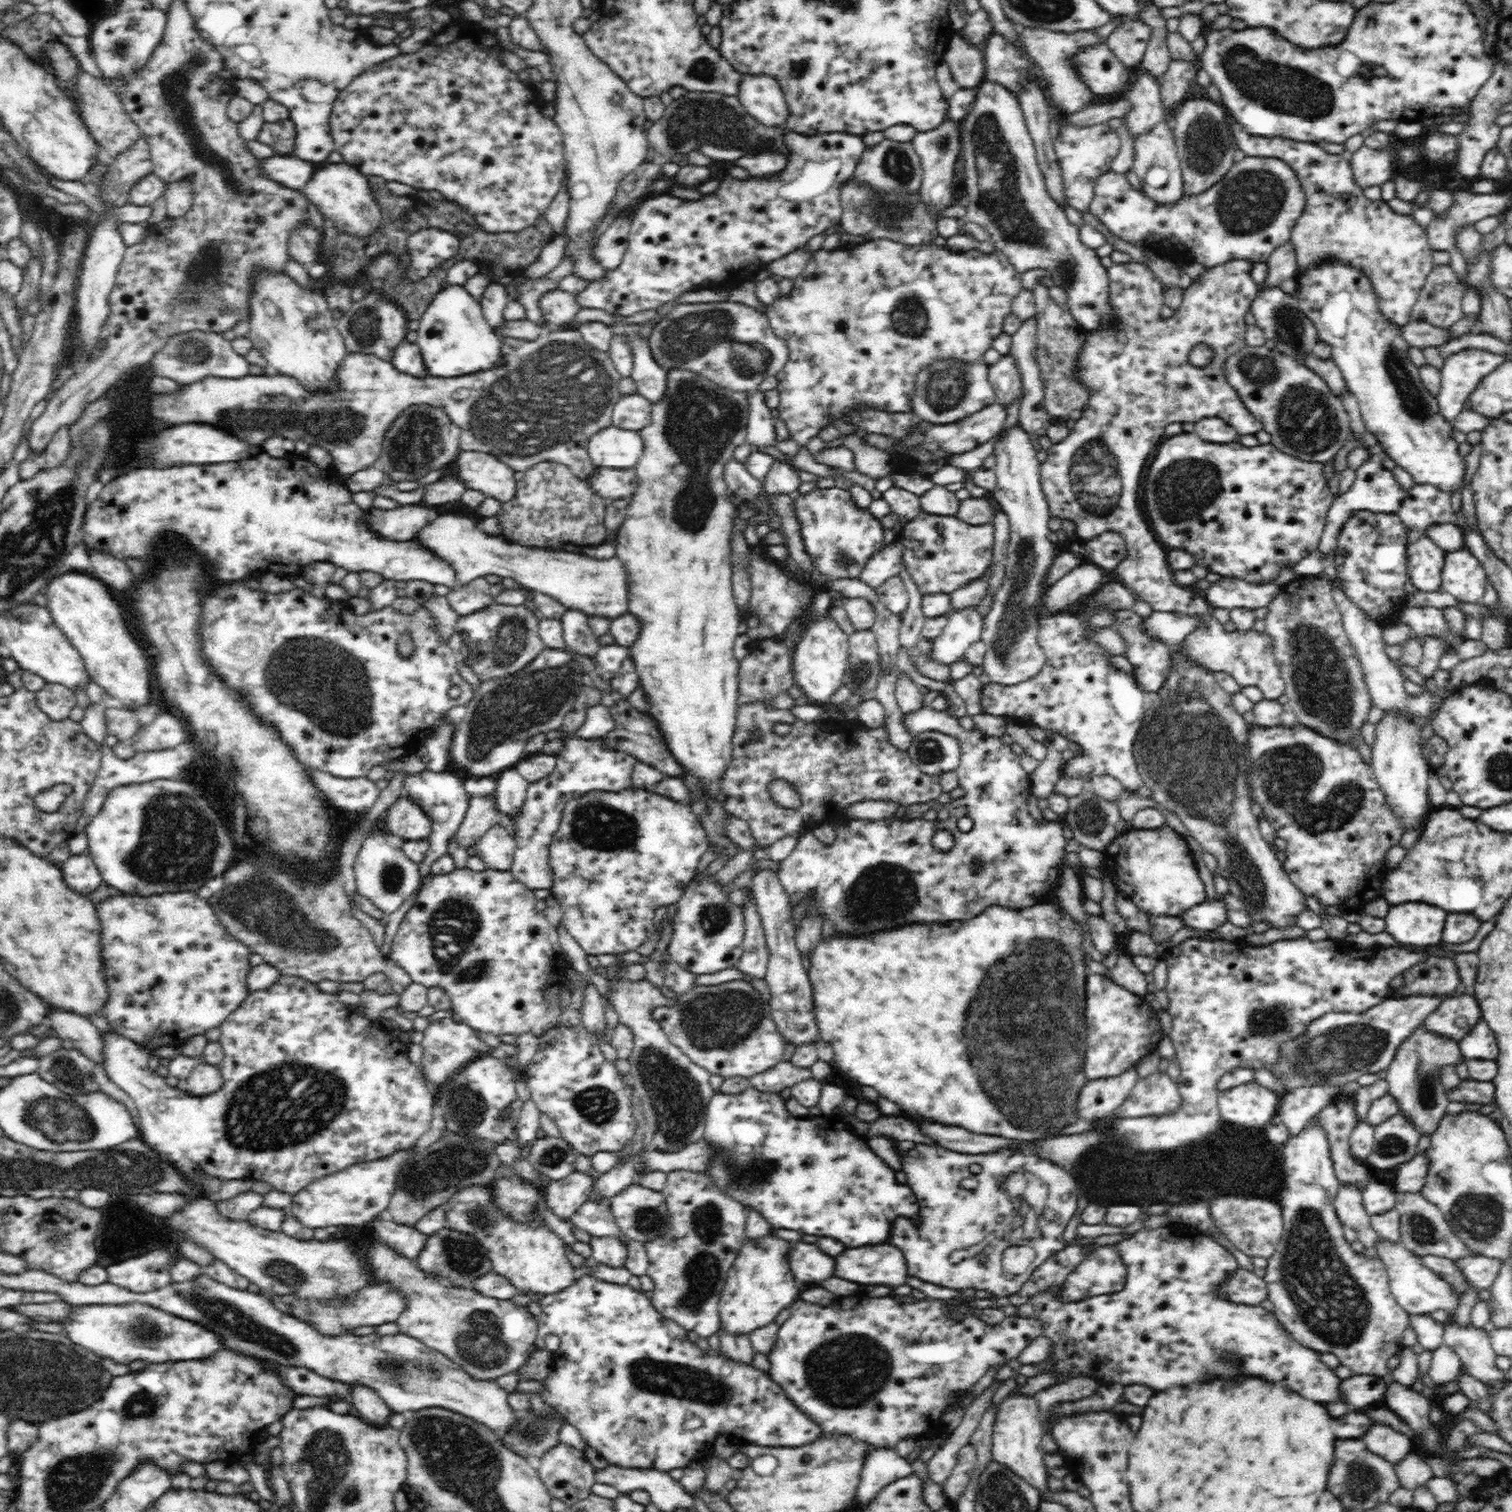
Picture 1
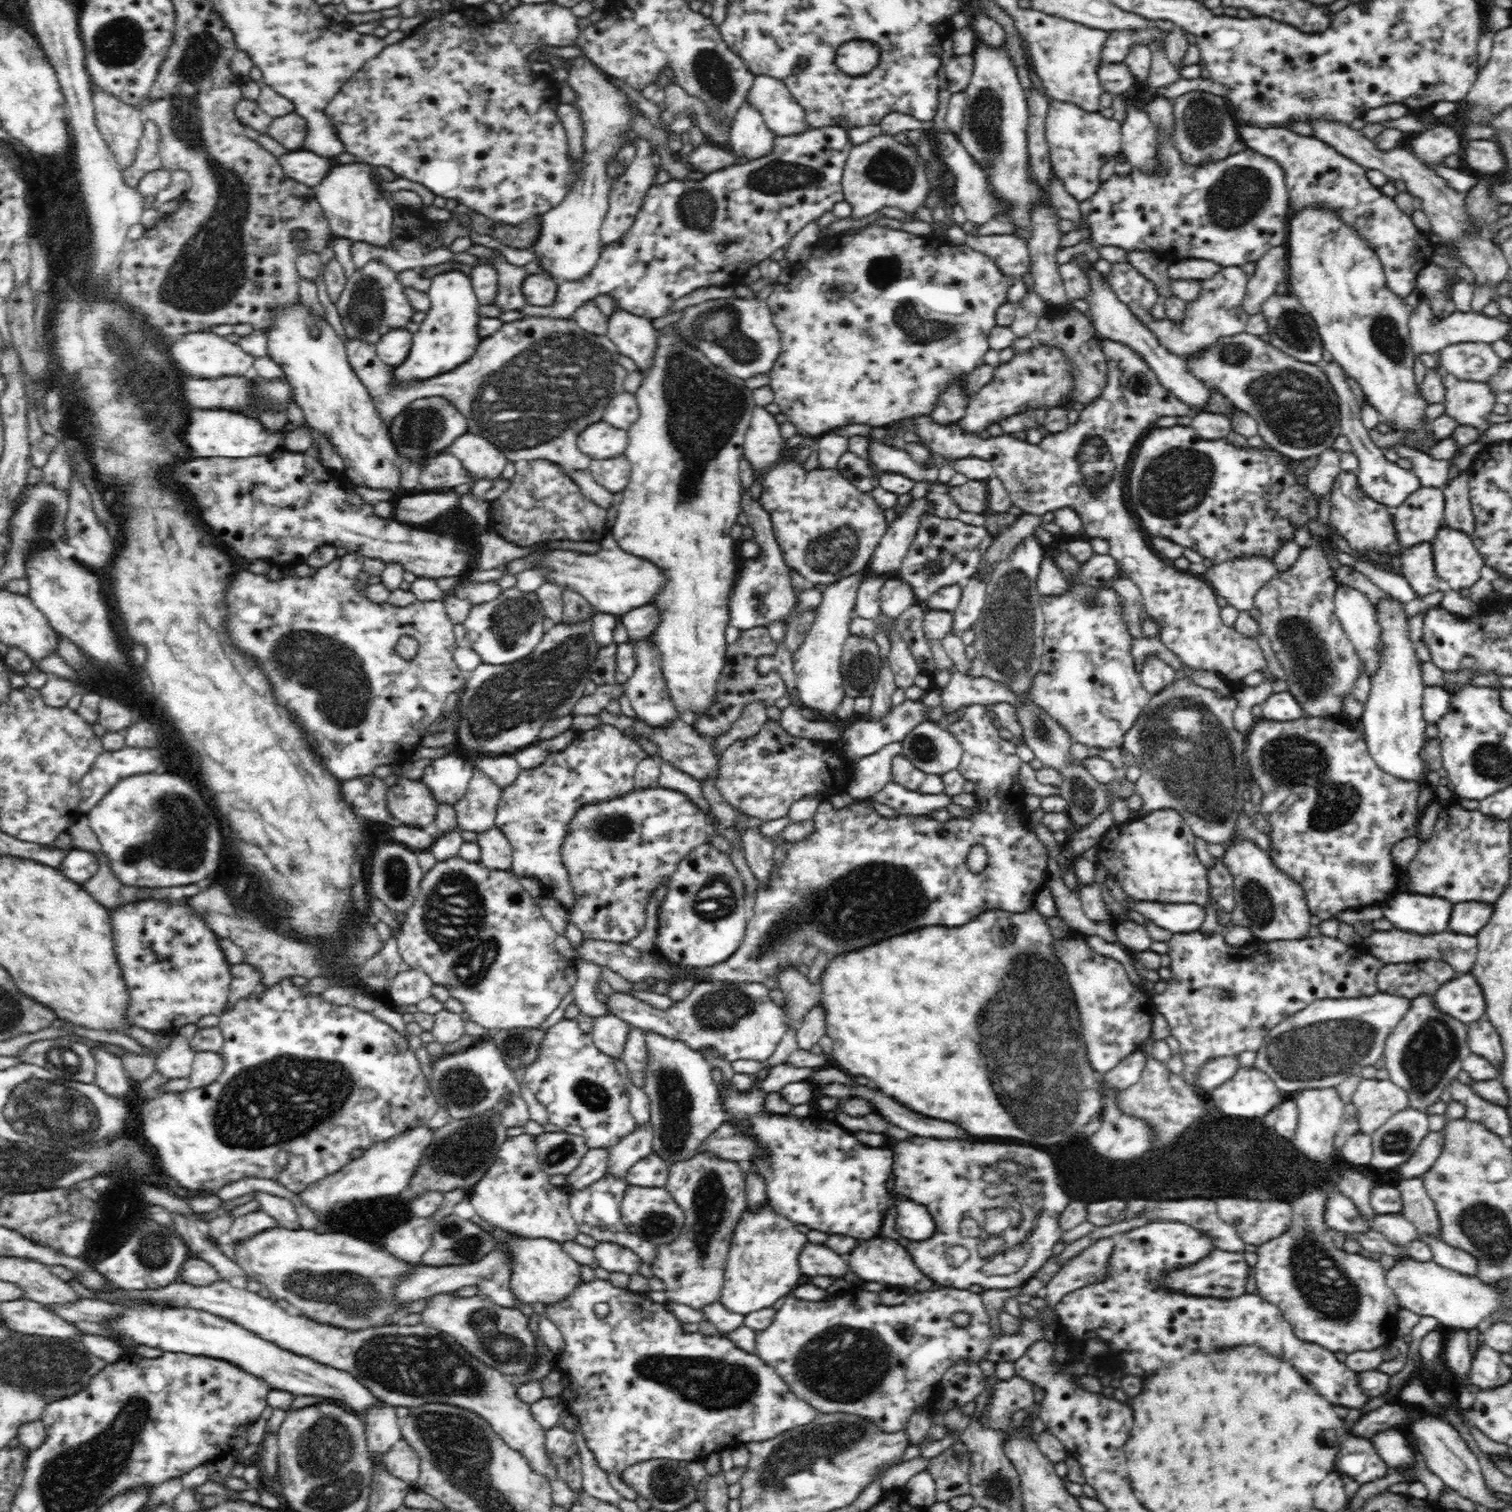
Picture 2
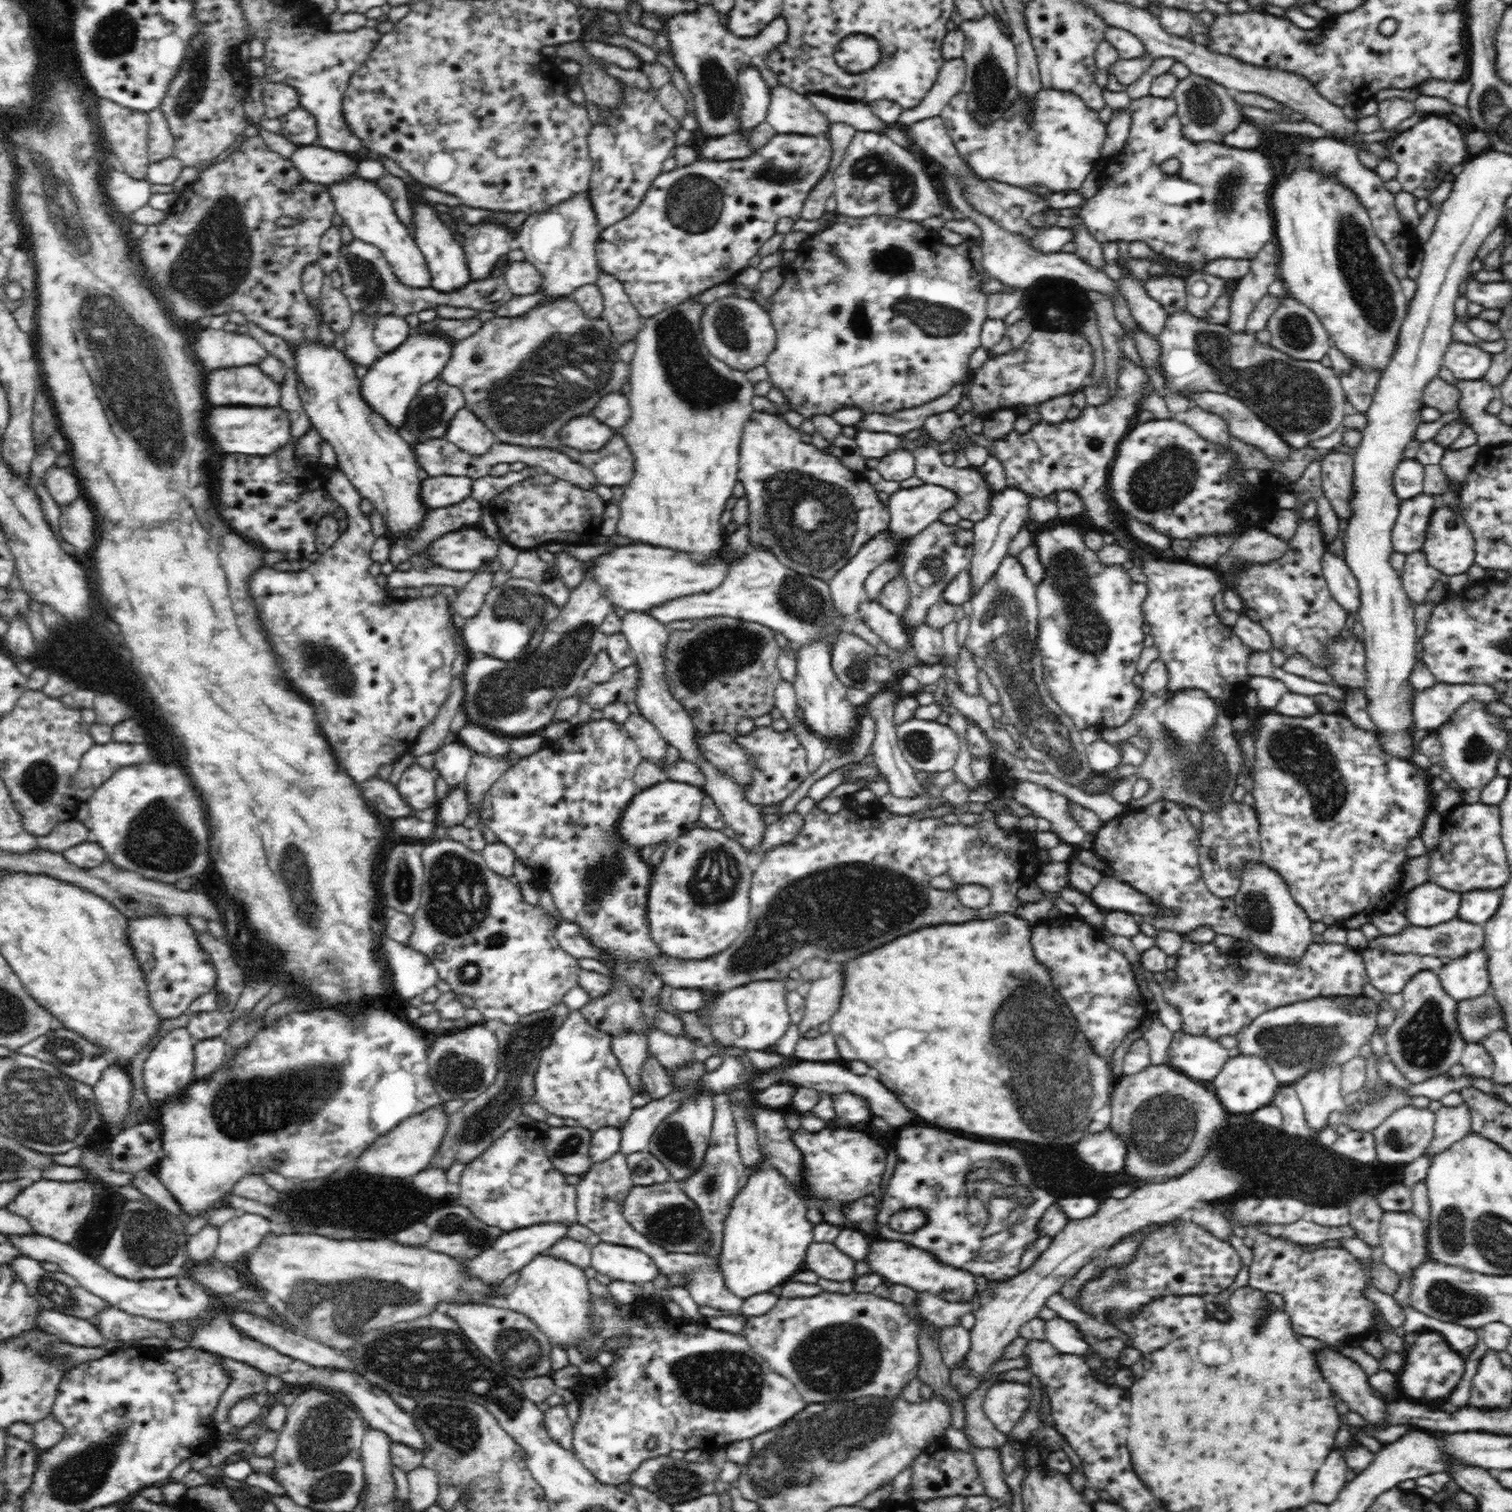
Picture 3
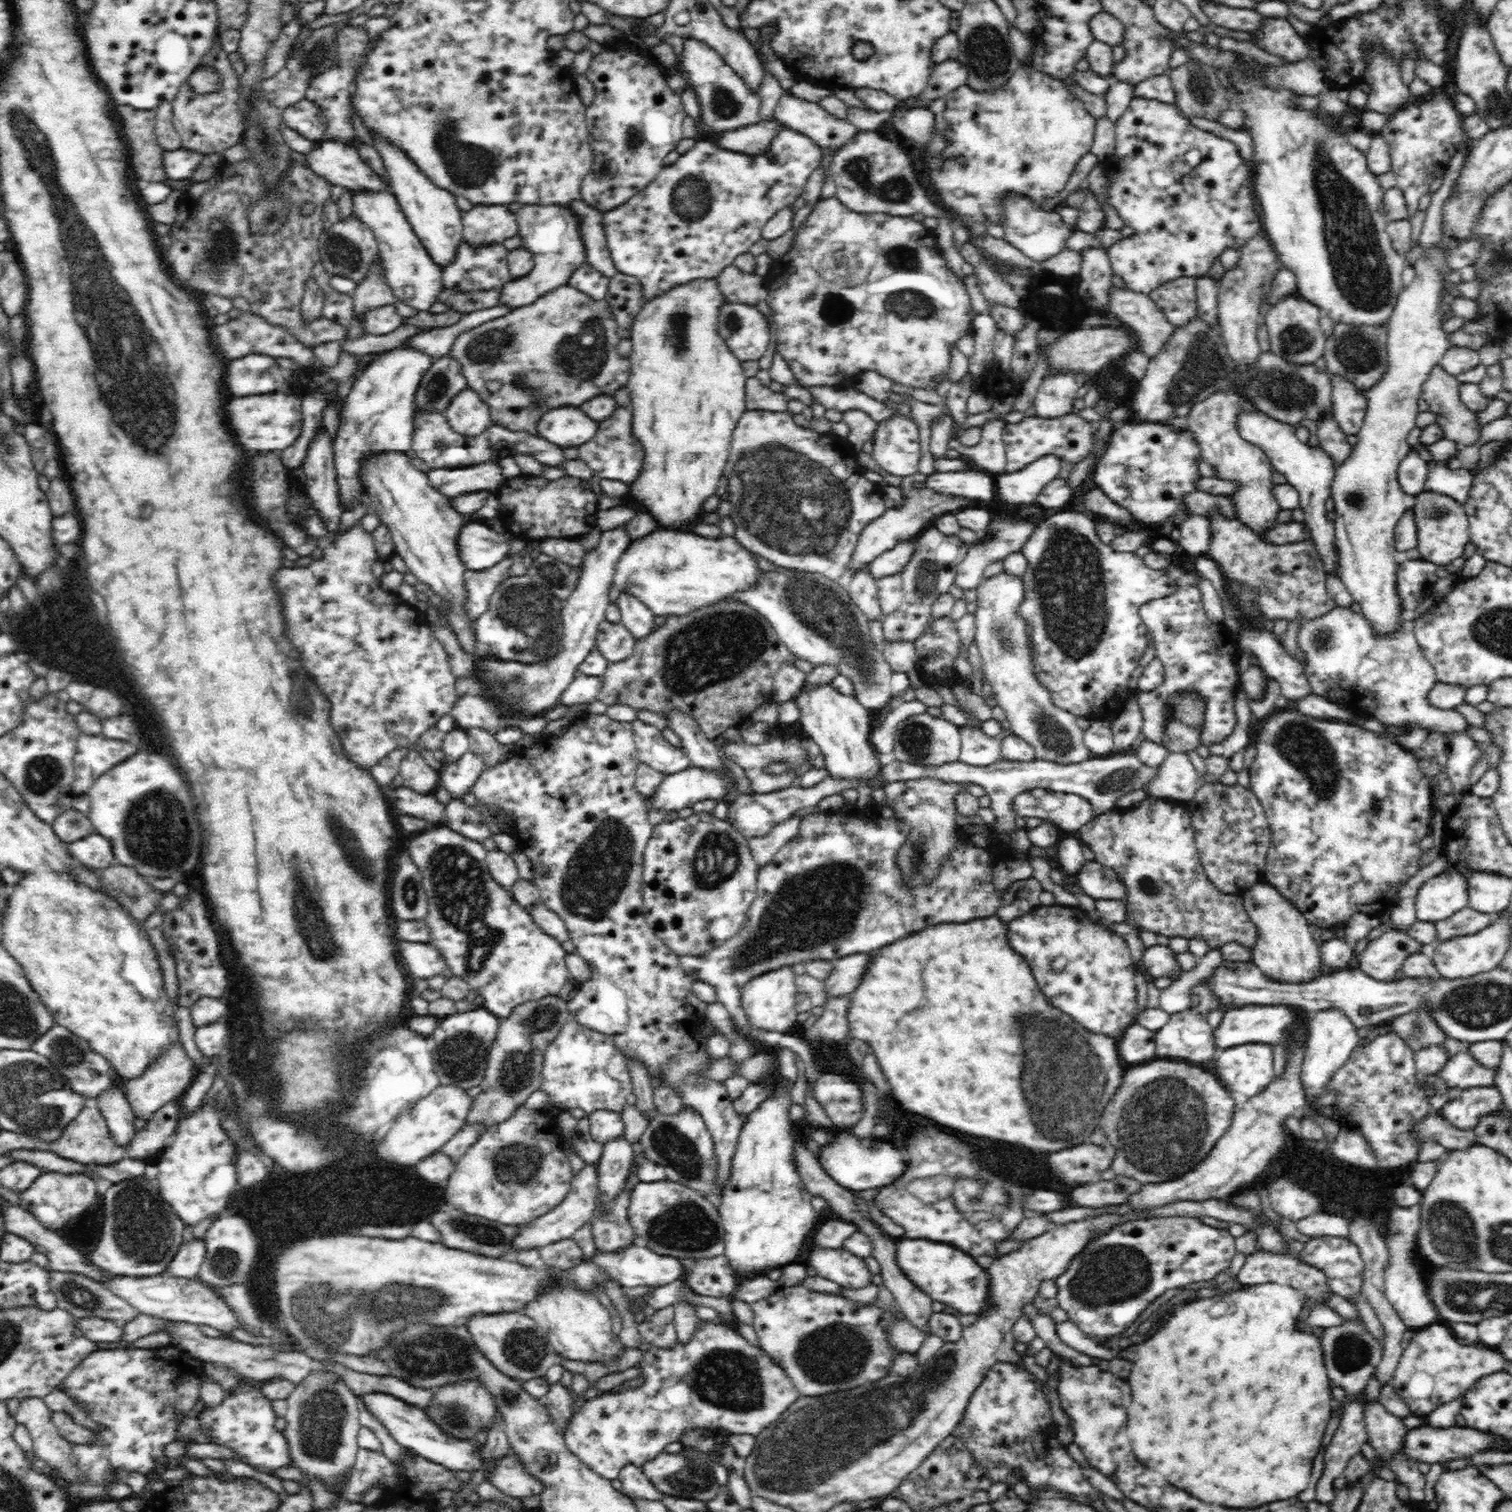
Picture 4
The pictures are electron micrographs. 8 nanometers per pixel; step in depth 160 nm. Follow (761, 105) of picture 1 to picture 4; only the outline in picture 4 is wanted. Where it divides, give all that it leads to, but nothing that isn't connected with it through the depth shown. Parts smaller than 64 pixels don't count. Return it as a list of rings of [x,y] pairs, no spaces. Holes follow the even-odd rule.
[[[790,90],[782,92],[776,107],[773,110],[774,120],[782,128],[795,130],[811,138],[822,149],[836,149],[841,147],[844,142],[848,142],[859,131],[847,120],[839,120],[830,115],[819,103],[806,101],[794,96]]]

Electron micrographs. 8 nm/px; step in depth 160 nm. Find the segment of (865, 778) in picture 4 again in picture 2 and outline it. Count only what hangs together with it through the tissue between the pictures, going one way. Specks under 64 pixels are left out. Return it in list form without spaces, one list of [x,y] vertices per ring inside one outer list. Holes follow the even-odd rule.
[[[867,566],[860,573],[841,578],[823,588],[822,602],[816,609],[815,621],[802,644],[793,652],[793,669],[796,691],[802,707],[818,710],[822,716],[830,716],[843,701],[843,676],[841,656],[846,639],[851,635],[848,622],[855,616],[854,604],[860,583],[868,575]]]

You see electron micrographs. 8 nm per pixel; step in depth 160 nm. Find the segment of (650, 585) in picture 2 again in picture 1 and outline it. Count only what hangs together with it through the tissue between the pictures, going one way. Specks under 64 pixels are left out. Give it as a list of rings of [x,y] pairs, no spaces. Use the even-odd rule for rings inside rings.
[[[444,514],[444,516],[433,517],[422,530],[414,534],[414,539],[432,551],[434,555],[438,555],[440,559],[451,564],[452,569],[455,570],[457,588],[462,588],[479,576],[494,574],[502,579],[511,578],[534,593],[539,592],[551,596],[566,609],[584,611],[584,614],[588,616],[613,619],[626,614],[627,602],[630,600],[630,579],[627,578],[627,569],[618,558],[592,560],[588,556],[580,556],[580,554],[572,554],[572,552],[525,547],[502,535],[485,533],[482,528],[478,528],[478,524],[472,518],[460,516],[460,514]]]

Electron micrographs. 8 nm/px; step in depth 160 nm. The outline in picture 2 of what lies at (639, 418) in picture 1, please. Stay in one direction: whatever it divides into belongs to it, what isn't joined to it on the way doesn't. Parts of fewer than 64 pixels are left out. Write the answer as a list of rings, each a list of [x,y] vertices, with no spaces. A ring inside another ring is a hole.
[[[626,391],[617,394],[606,406],[602,421],[615,428],[628,431],[640,418],[635,394]]]

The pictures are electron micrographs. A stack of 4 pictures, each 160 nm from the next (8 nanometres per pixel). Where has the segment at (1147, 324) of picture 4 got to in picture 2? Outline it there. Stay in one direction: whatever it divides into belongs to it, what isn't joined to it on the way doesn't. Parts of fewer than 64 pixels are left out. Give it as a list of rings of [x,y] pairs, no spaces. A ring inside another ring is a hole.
[[[972,233],[967,234],[963,244],[989,256],[1004,275],[1016,280],[1030,270],[1028,247],[1020,237],[1012,234],[976,236]]]

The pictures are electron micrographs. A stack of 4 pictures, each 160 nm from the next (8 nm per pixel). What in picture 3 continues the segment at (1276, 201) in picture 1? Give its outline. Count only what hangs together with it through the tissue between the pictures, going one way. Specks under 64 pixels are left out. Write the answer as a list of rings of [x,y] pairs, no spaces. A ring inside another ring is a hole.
[[[1148,95],[1131,99],[1129,113],[1131,129],[1124,148],[1115,154],[1118,162],[1103,168],[1098,176],[1097,193],[1078,209],[1089,233],[1098,242],[1146,242],[1156,254],[1164,254],[1188,274],[1208,261],[1227,258],[1253,261],[1265,244],[1274,242],[1268,199],[1276,173],[1264,154],[1256,152],[1257,149],[1244,150],[1210,141],[1192,143],[1183,134],[1177,104],[1172,97]],[[1170,158],[1179,160],[1180,169],[1175,174],[1162,173],[1160,164]]]

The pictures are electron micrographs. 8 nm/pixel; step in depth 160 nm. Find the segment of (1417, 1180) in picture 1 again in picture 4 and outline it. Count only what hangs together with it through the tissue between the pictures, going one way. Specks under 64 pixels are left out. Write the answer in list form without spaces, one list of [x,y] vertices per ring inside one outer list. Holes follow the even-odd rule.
[[[1494,1086],[1472,1087],[1459,1097],[1447,1101],[1439,1110],[1442,1119],[1462,1131],[1472,1129],[1478,1120],[1490,1112],[1502,1110],[1503,1096]]]

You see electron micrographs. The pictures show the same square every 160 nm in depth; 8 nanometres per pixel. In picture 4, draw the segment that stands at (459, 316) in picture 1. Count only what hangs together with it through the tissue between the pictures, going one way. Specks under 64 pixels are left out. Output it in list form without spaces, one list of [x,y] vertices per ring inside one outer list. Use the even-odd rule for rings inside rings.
[[[374,138],[374,146],[380,153],[389,176],[388,179],[391,180],[388,190],[397,198],[407,221],[428,254],[431,255],[432,261],[444,270],[453,262],[457,248],[462,242],[462,212],[458,212],[454,195],[436,186],[428,175],[424,174],[423,170],[420,170],[419,166],[407,157],[407,154],[386,139]],[[412,347],[386,351],[366,364],[355,378],[341,410],[341,423],[333,442],[333,461],[341,505],[356,506],[365,501],[360,485],[360,460],[374,452],[410,452],[418,409],[415,396],[424,373],[434,357]]]

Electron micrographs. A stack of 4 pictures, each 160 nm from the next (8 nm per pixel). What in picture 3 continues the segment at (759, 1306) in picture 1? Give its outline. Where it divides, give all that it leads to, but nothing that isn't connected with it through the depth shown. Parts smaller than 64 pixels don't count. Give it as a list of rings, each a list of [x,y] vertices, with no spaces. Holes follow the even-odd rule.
[[[762,1157],[756,1167],[750,1168],[749,1178],[729,1207],[723,1230],[720,1268],[725,1288],[743,1302],[791,1281],[792,1276],[795,1276],[796,1272],[802,1268],[808,1246],[814,1242],[812,1240],[814,1224],[806,1220],[808,1205],[792,1188],[791,1182],[780,1174],[780,1171],[770,1166],[770,1163],[766,1162],[766,1157]]]

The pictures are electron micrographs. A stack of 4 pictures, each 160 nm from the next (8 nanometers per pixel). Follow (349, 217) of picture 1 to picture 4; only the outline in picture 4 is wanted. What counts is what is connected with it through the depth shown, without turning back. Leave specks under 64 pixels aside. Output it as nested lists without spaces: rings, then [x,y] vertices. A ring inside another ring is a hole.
[[[368,190],[352,191],[352,210],[354,214],[374,233],[374,238],[379,245],[380,259],[385,270],[385,279],[394,295],[399,301],[418,311],[428,311],[436,302],[444,290],[442,284],[442,269],[434,261],[424,248],[415,231],[407,221],[403,210],[399,206],[397,198],[389,190],[369,192]],[[406,288],[412,288],[414,294],[406,295]]]

